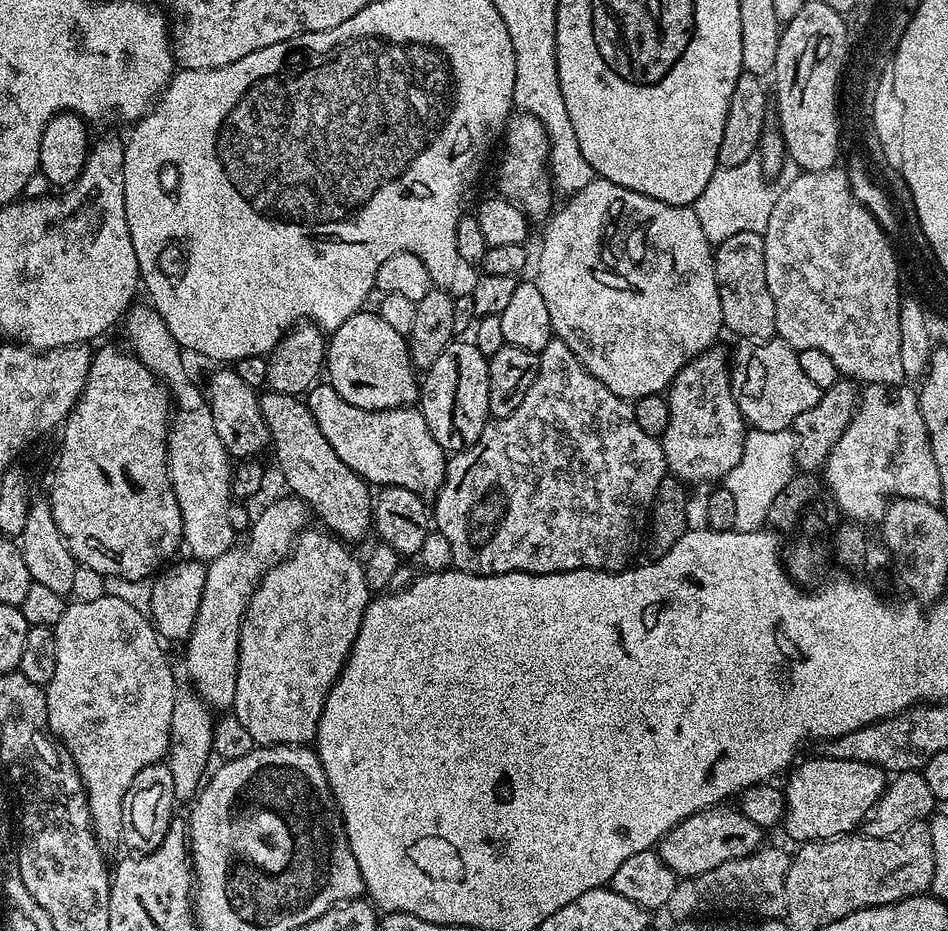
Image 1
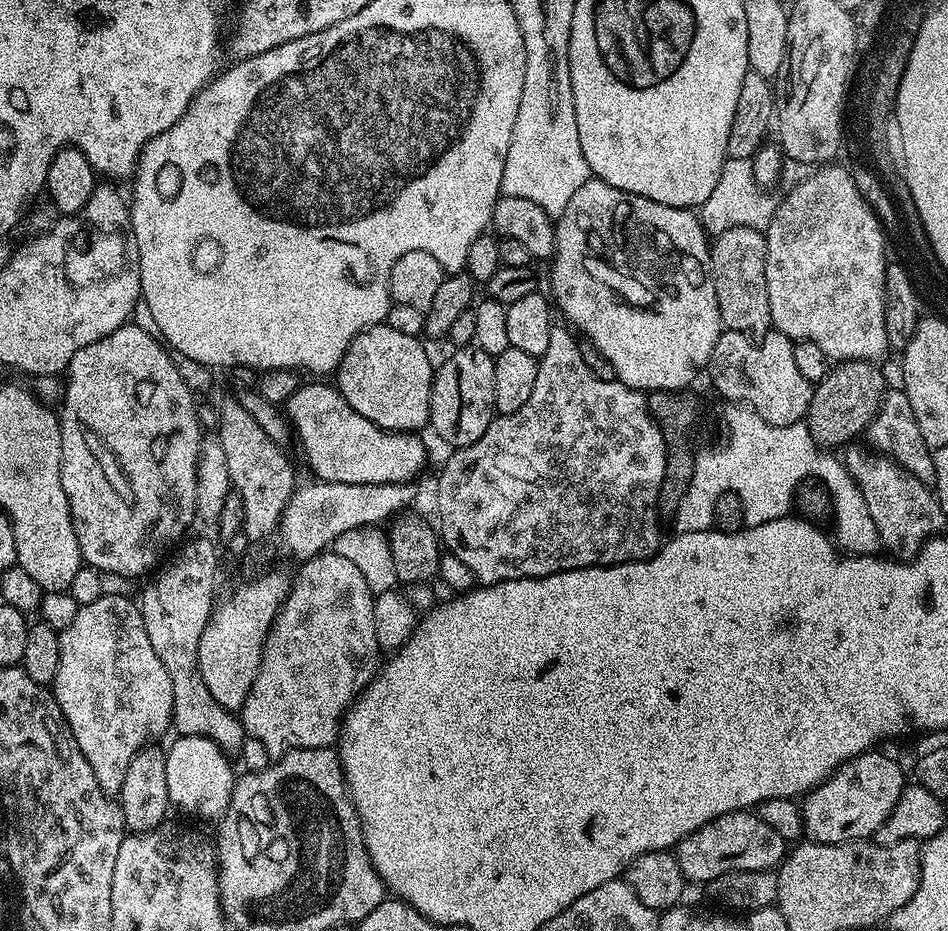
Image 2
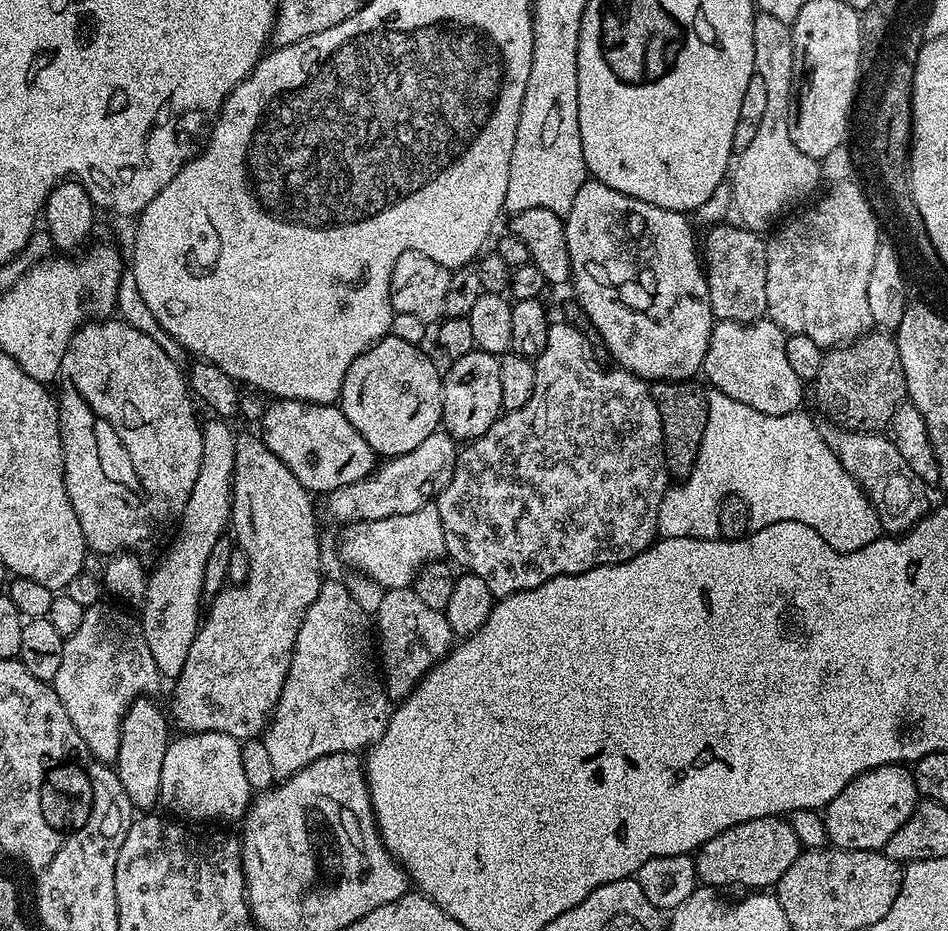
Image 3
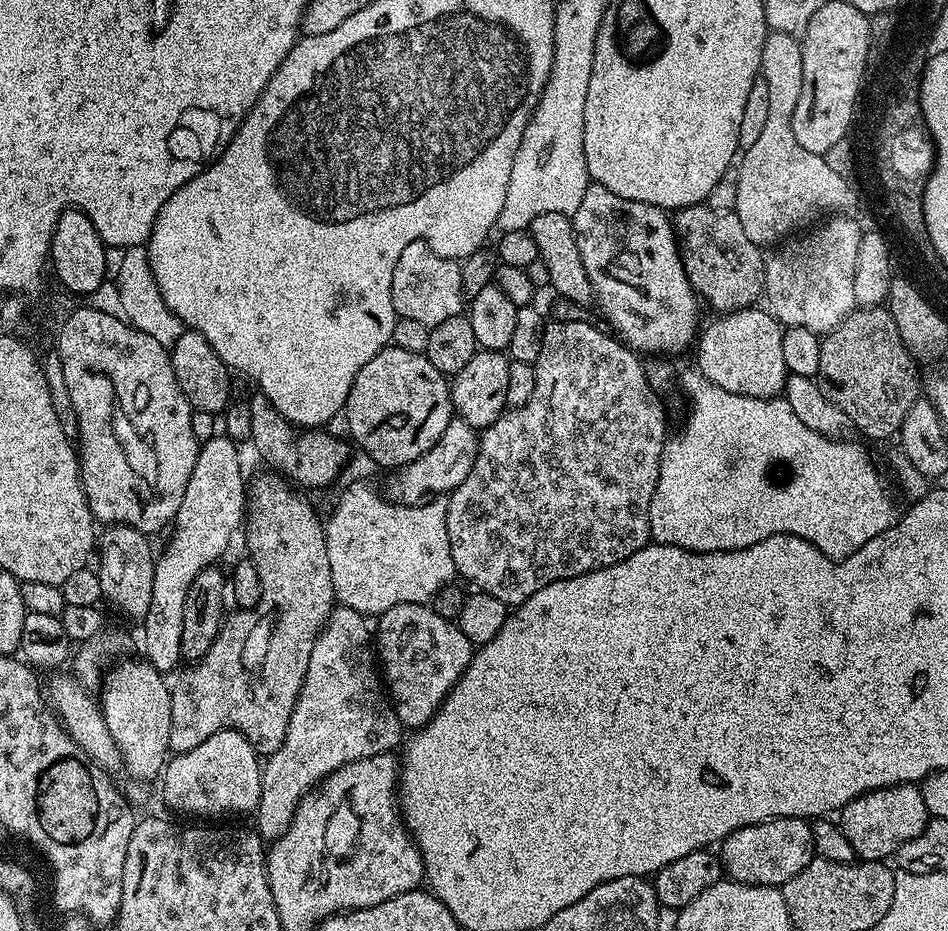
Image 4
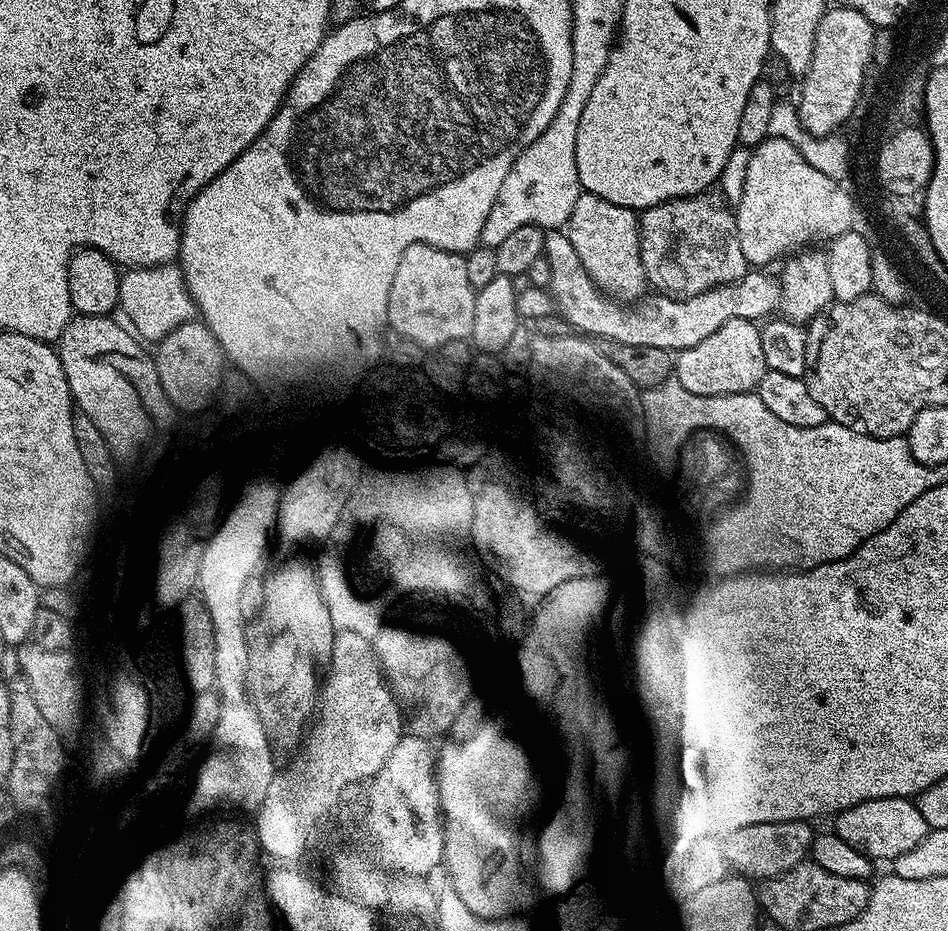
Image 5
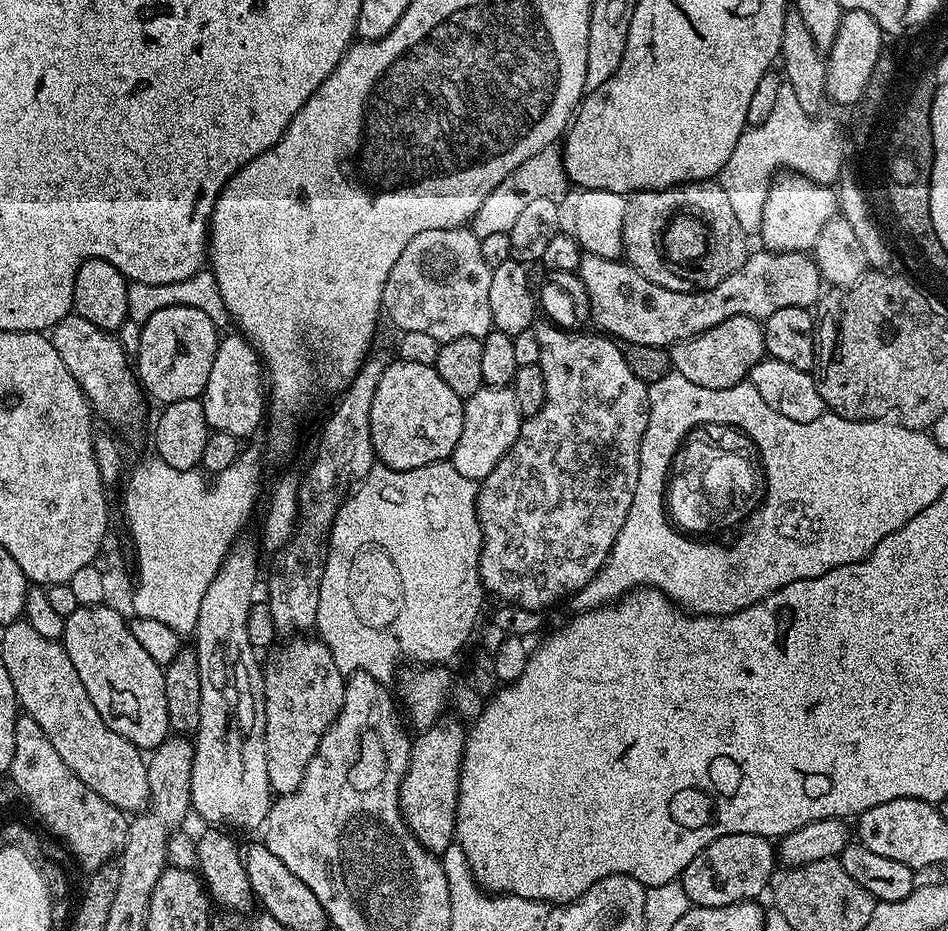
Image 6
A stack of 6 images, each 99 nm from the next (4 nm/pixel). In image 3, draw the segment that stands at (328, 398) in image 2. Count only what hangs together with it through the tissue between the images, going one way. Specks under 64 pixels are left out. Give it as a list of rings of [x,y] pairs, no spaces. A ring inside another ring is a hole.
[[[273,399],[266,414],[258,422],[258,428],[258,435],[264,441],[264,445],[274,450],[274,454],[278,454],[278,458],[286,462],[290,474],[294,474],[294,478],[302,482],[304,489],[313,494],[331,494],[334,490],[358,482],[371,476],[378,464],[378,457],[366,442],[366,438],[362,438],[362,434],[358,434],[358,430],[350,426],[346,414],[342,414],[342,410],[336,404],[307,404],[301,400]]]

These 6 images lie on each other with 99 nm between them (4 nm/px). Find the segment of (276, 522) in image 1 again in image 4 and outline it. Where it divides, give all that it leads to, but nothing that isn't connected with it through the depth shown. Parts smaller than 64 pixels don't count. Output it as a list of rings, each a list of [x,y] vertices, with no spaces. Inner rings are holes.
[[[454,418],[450,426],[446,426],[446,434],[422,458],[414,458],[405,468],[395,469],[394,474],[388,480],[388,488],[392,491],[391,499],[397,504],[419,505],[433,498],[451,494],[462,482],[466,482],[466,474],[476,461],[476,455],[480,453],[480,438],[477,429],[471,428],[466,421]]]

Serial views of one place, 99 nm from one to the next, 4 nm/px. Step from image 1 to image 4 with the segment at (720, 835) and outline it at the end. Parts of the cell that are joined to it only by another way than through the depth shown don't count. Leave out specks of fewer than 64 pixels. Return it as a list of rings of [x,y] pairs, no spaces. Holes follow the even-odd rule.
[[[774,816],[771,820],[742,826],[719,845],[718,859],[727,879],[737,880],[739,884],[783,886],[814,859],[812,825],[803,816]]]

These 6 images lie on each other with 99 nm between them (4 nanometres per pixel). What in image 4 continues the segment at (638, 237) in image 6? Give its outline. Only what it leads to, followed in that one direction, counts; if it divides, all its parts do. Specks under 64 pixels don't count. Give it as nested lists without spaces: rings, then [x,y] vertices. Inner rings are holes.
[[[705,202],[681,208],[674,216],[674,227],[682,245],[680,257],[690,286],[703,303],[705,300],[710,307],[717,308],[717,313],[753,307],[764,290],[765,253],[760,253],[763,252],[761,245],[746,238],[746,230],[742,230],[735,211],[723,212],[710,205]]]

